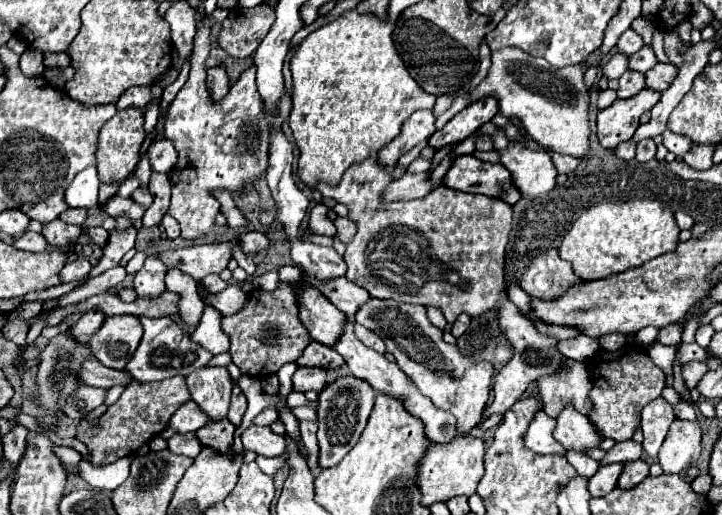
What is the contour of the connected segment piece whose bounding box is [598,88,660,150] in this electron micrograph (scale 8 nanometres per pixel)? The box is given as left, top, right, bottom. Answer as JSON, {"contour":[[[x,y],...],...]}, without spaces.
{"contour":[[[640,90],[632,98],[616,98],[612,106],[598,112],[598,140],[604,148],[616,148],[620,142],[630,140],[638,128],[640,116],[660,100],[656,90]]]}

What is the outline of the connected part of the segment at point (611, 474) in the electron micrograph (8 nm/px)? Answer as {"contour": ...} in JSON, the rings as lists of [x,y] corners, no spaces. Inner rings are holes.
{"contour":[[[606,464],[606,466],[600,466],[600,470],[590,478],[590,484],[588,484],[588,490],[592,496],[602,496],[602,494],[608,494],[616,482],[618,482],[618,476],[622,474],[624,470],[624,464]]]}

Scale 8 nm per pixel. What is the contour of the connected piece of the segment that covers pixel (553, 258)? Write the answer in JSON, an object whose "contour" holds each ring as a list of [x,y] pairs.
{"contour":[[[548,250],[542,256],[534,258],[530,268],[522,274],[520,286],[528,296],[534,298],[560,298],[564,290],[570,290],[576,284],[582,284],[570,262],[564,262],[558,256],[558,250]]]}

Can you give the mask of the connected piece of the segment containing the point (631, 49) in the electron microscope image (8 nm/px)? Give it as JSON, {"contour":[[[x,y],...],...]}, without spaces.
{"contour":[[[628,28],[622,36],[620,36],[620,40],[618,40],[618,44],[616,44],[616,50],[620,50],[620,52],[624,52],[624,54],[634,54],[634,52],[638,52],[640,48],[644,46],[644,38],[638,34],[638,32],[634,32],[632,28]]]}

